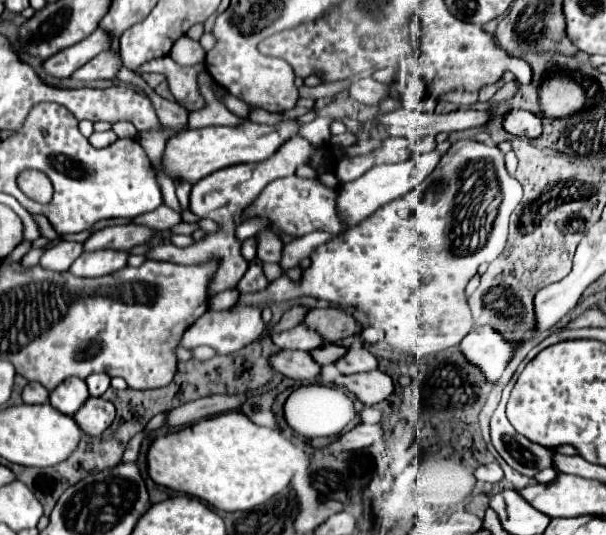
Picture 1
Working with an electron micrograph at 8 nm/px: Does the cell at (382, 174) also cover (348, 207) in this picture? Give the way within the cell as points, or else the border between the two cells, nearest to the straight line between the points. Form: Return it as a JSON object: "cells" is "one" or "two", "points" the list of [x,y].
{"cells":"one","points":[[364,207]]}

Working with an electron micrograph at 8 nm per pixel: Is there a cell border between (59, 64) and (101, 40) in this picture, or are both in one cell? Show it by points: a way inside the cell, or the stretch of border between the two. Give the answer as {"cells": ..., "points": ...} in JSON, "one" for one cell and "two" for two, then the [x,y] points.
{"cells":"one","points":[[65,67]]}

